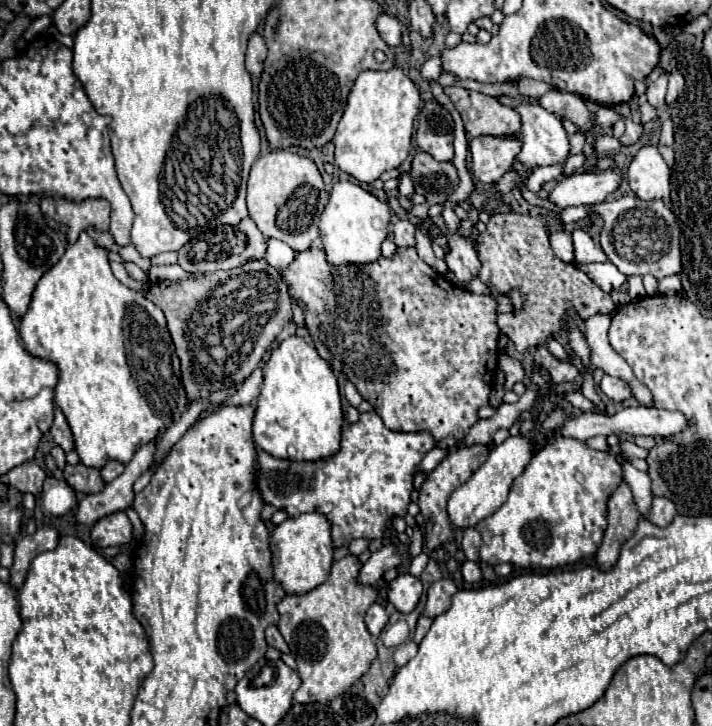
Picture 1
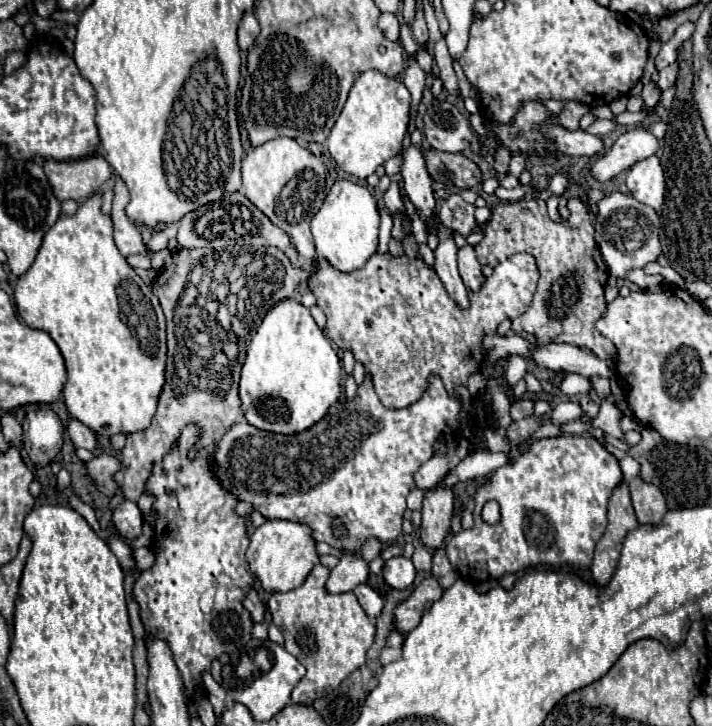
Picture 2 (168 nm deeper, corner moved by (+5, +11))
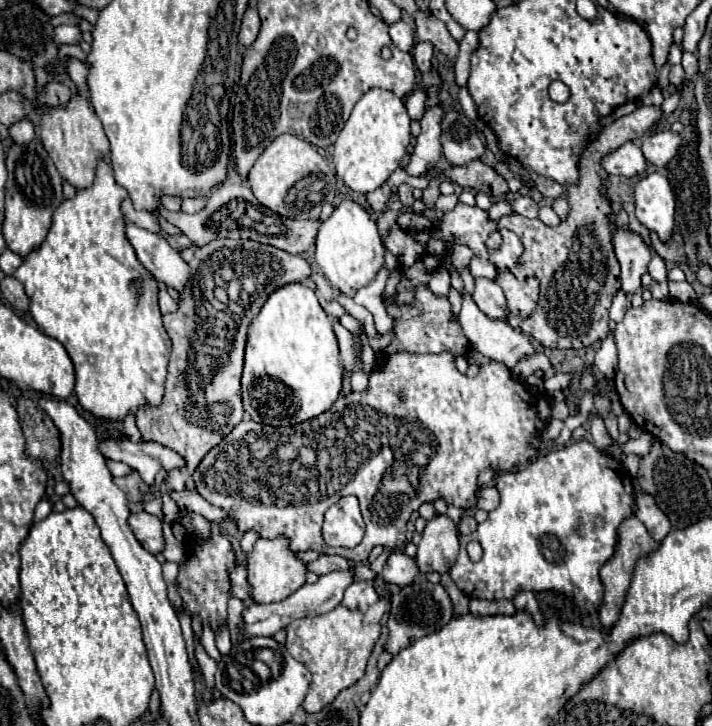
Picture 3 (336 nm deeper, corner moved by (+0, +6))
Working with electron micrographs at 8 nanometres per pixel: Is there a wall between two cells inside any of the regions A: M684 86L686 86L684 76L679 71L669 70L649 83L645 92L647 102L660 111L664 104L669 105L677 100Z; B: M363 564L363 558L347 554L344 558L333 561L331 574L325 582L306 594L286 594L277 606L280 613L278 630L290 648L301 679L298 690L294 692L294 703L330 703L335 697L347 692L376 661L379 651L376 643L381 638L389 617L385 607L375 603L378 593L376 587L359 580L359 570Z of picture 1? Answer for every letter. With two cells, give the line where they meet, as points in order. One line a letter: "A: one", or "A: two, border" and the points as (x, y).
A: two, border (667, 72), (667, 87), (664, 96), (666, 103)
B: two, border (374, 602), (366, 610), (363, 621), (370, 635), (376, 640)

